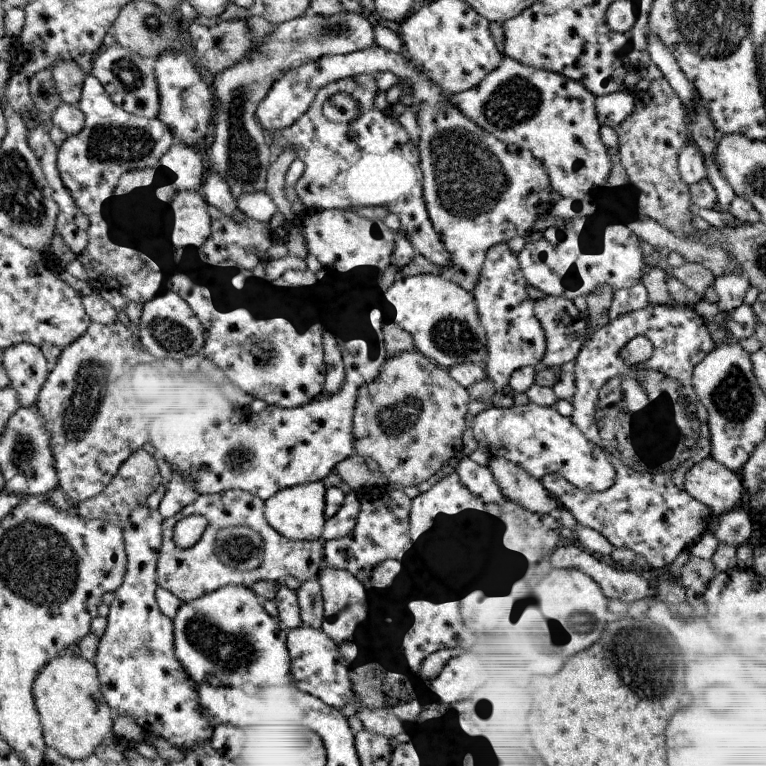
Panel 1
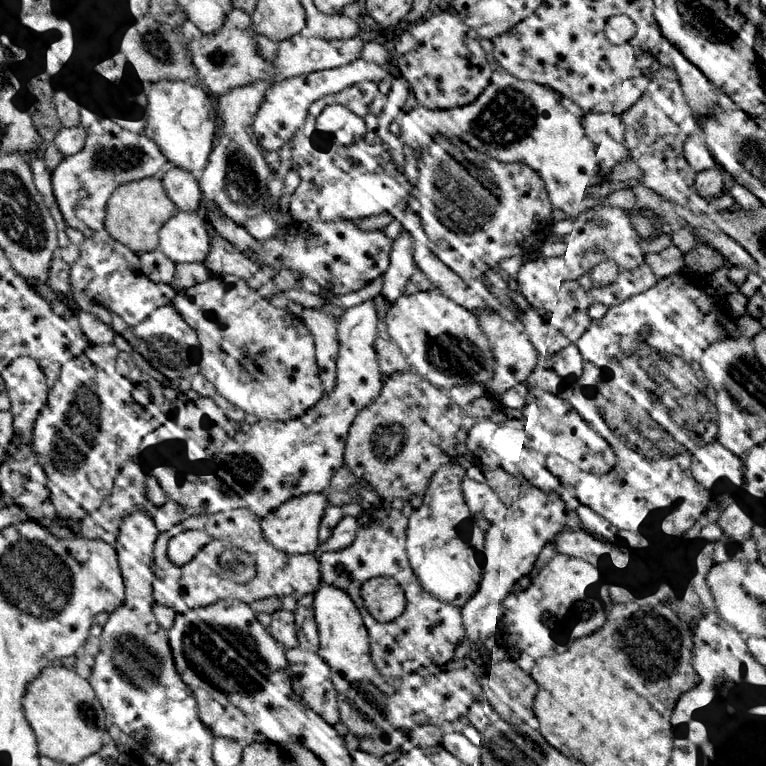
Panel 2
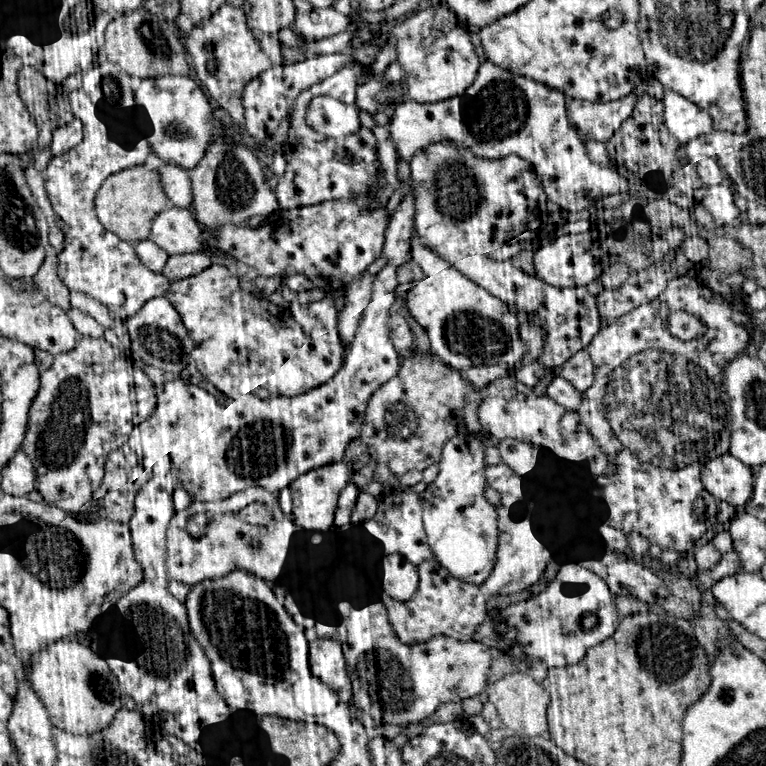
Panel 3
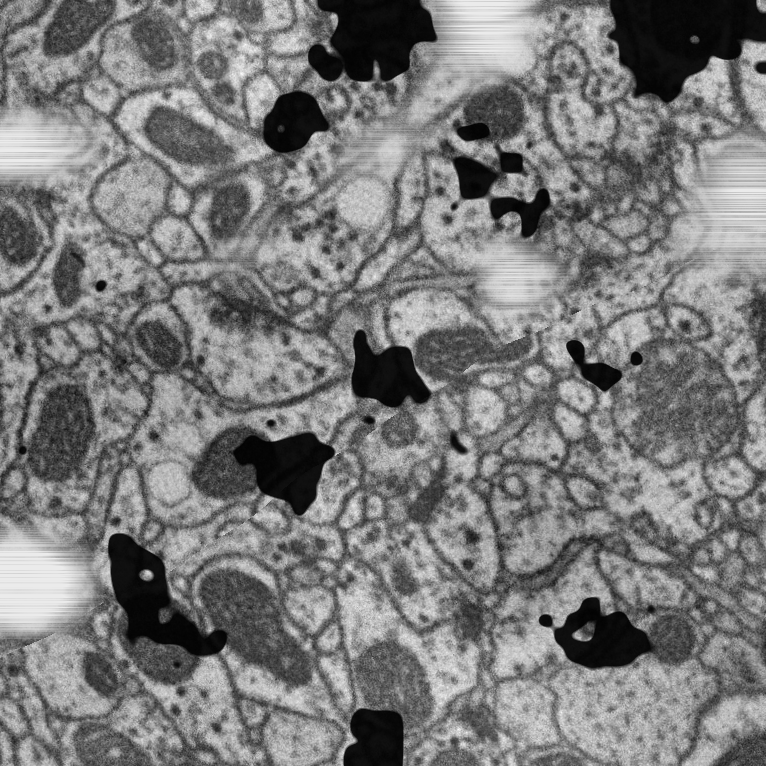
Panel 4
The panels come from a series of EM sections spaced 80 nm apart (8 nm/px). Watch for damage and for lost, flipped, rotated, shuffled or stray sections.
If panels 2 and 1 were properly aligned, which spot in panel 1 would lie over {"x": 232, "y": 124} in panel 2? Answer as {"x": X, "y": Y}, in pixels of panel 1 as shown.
{"x": 236, "y": 108}

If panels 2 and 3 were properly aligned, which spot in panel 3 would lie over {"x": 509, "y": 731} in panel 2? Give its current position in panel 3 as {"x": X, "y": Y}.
{"x": 518, "y": 740}

